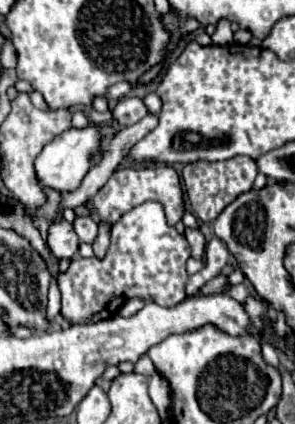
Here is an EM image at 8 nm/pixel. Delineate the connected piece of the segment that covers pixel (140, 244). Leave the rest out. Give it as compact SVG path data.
M148 201L120 217L118 223L112 225L112 243L104 257L104 261L92 257L92 259L74 259L70 263L70 269L66 273L60 273L58 283L62 291L62 315L70 319L72 323L96 323L102 319L110 319L118 313L124 301L130 297L144 297L148 301L154 301L162 307L174 307L180 301L186 299L184 285L188 281L186 273L186 259L190 257L188 241L166 223L164 207L160 203Z

